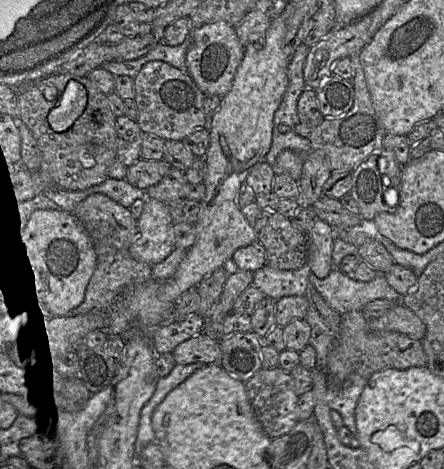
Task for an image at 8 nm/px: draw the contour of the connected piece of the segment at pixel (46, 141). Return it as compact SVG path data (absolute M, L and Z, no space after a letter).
M85 77L75 80L88 94L86 108L73 126L65 132L55 132L48 123L48 114L56 106L63 88L55 83L30 83L19 92L19 123L23 123L37 142L41 154L40 169L48 173L57 187L66 191L82 191L104 182L108 171L117 159L117 117L112 112L107 95Z

